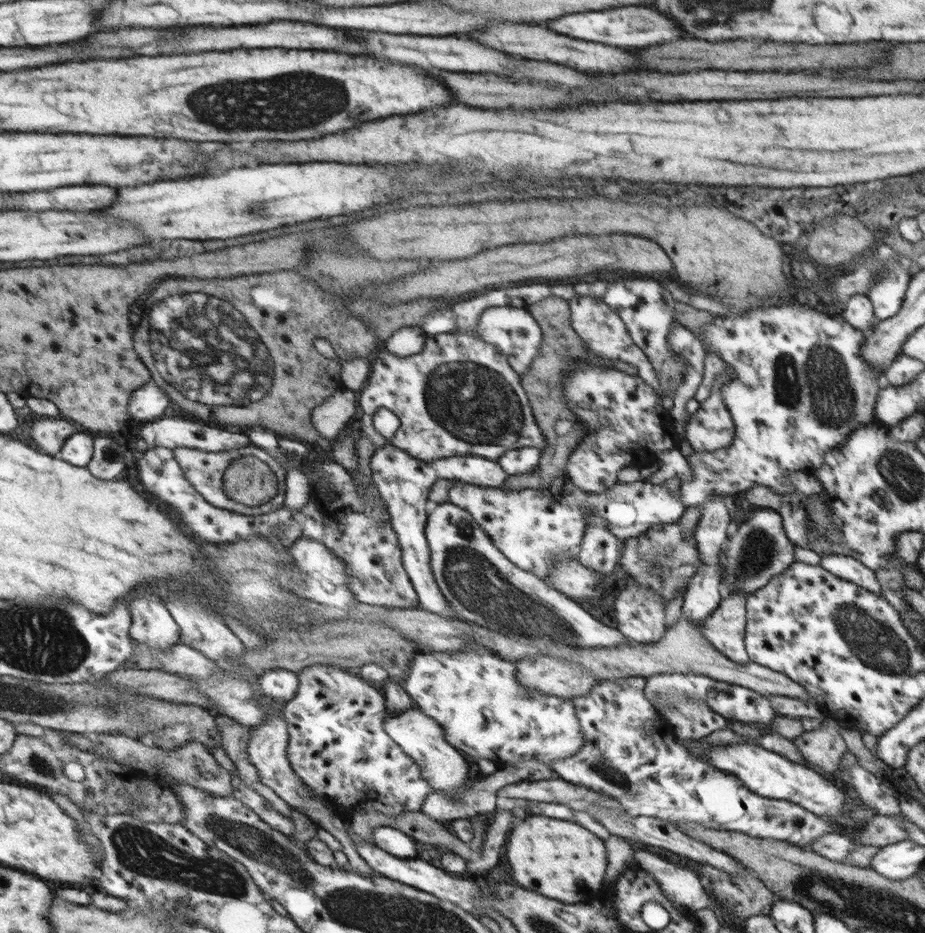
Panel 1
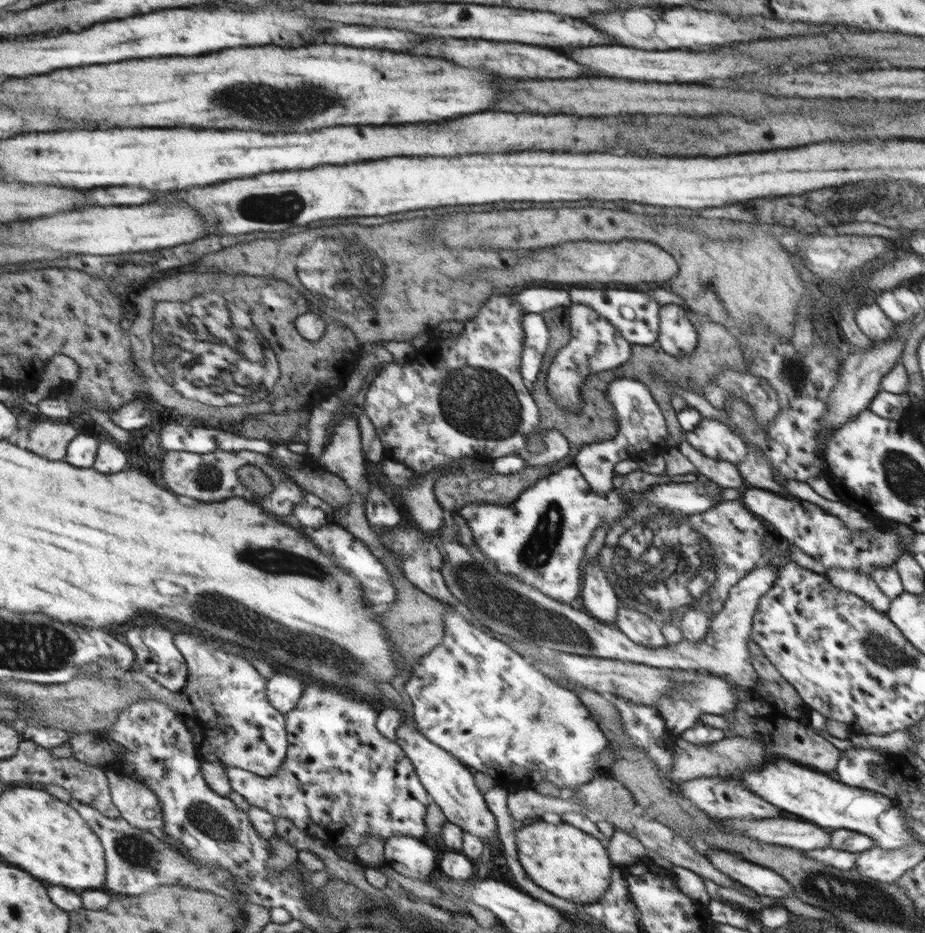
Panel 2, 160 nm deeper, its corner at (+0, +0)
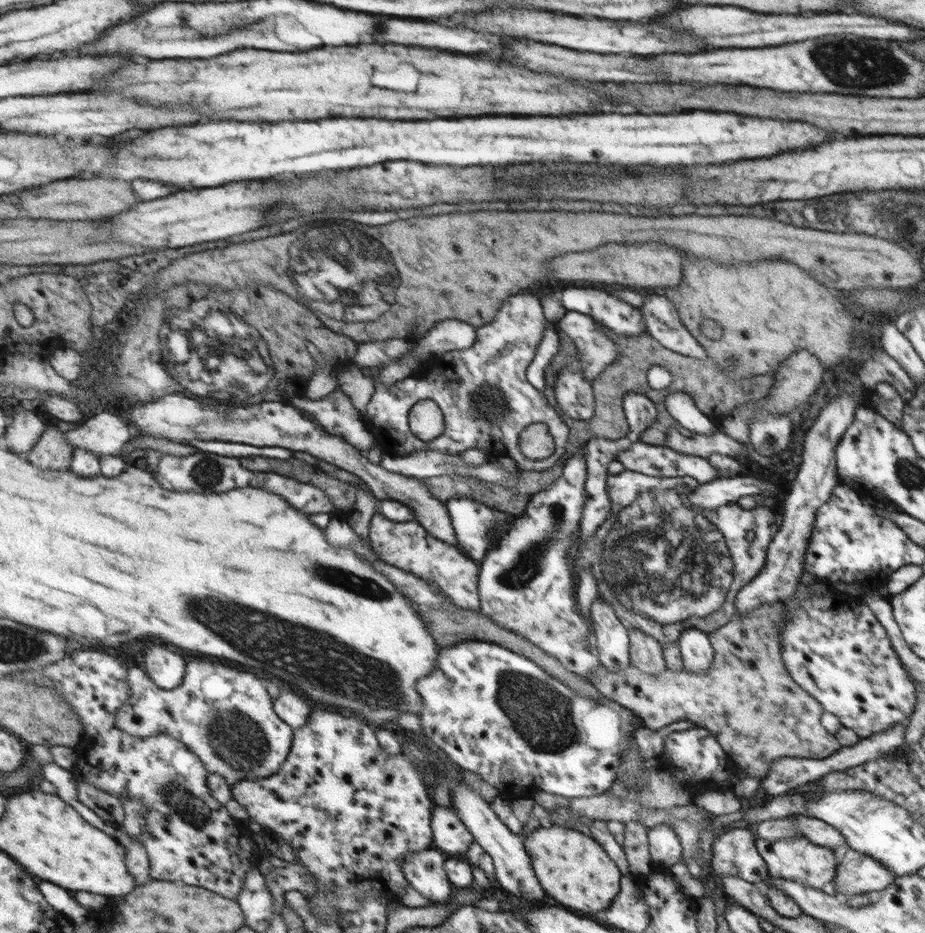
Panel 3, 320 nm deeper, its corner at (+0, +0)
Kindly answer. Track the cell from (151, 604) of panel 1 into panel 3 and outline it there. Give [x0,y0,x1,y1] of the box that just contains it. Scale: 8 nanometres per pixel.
[145,644,186,691]

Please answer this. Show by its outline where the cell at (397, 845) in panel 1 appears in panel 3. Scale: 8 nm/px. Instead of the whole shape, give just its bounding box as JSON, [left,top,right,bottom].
[403,848,454,906]

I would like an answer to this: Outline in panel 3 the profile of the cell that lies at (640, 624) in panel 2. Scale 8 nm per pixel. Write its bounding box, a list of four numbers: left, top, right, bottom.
[629,630,666,674]

